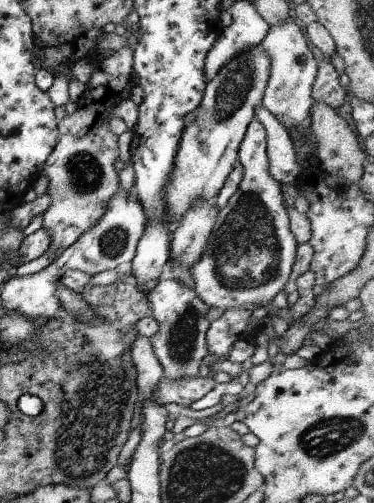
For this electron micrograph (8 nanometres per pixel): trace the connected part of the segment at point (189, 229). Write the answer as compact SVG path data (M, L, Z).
M197 199L189 205L177 225L171 229L173 237L169 241L169 262L173 281L179 281L187 289L194 291L195 283L189 273L189 267L199 261L207 237L213 229L217 217L217 207L213 199Z

